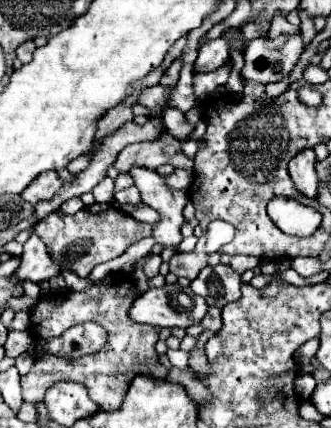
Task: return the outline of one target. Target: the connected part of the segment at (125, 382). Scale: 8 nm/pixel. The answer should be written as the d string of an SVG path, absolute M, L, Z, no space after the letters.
M126 273L108 275L106 279L92 283L84 291L64 291L62 295L54 295L54 299L40 299L38 305L30 311L30 335L38 343L50 341L58 335L62 335L68 327L96 321L102 323L102 327L108 333L108 341L102 347L98 355L88 355L84 359L64 359L58 355L40 355L34 357L34 365L26 377L22 377L22 395L26 403L42 403L44 393L50 385L58 381L76 381L82 383L88 389L88 395L94 403L98 403L104 411L114 411L122 405L124 395L138 375L148 375L154 379L164 379L168 369L160 365L158 353L156 353L156 341L158 341L158 327L152 325L138 325L130 319L128 309L138 299L140 289L134 285L134 279Z

